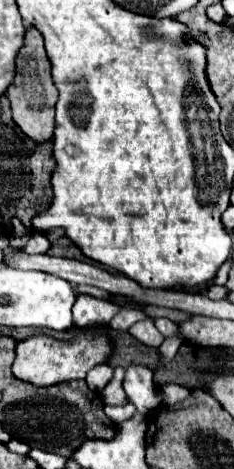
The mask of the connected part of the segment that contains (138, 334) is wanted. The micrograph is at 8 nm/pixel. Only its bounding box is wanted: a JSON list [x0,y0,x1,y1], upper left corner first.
[128,319,164,347]

